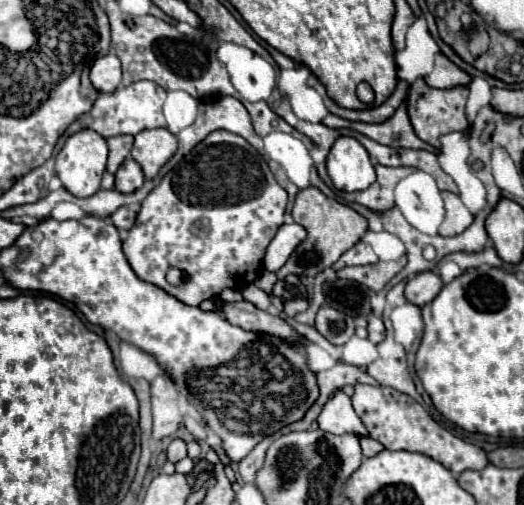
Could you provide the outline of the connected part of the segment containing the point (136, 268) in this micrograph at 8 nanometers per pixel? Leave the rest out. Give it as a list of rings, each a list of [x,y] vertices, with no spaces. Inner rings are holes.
[[[227,130],[211,132],[199,142],[143,200],[135,226],[123,240],[123,252],[133,272],[175,296],[183,304],[199,306],[203,300],[221,294],[225,288],[243,290],[261,274],[261,264],[269,242],[283,224],[287,192],[273,178],[263,156],[241,136]],[[169,268],[179,268],[187,274],[181,286],[171,286],[165,276]]]

